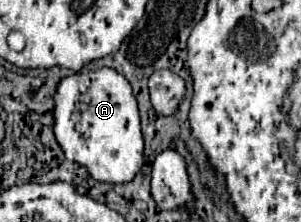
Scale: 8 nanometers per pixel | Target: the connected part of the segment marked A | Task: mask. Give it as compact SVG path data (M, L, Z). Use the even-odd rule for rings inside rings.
M101 67L95 71L63 77L57 85L53 101L55 101L55 109L53 109L55 139L69 161L87 167L89 175L103 183L113 183L113 185L127 183L137 175L137 171L143 165L143 135L137 113L137 101L131 93L131 85L127 83L127 79L123 79L123 75L107 67Z

